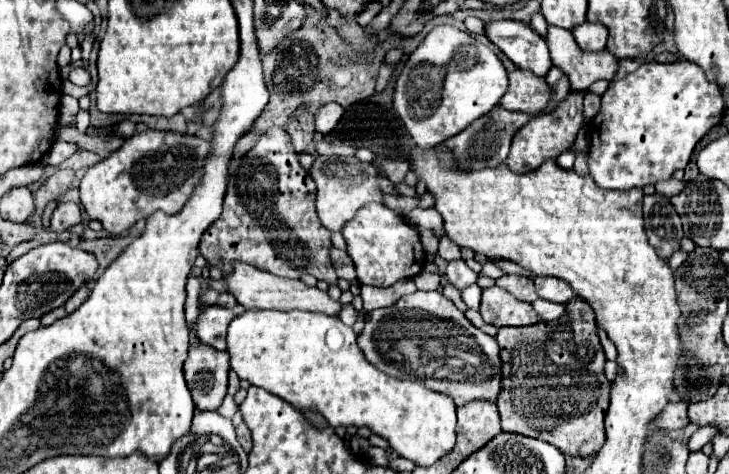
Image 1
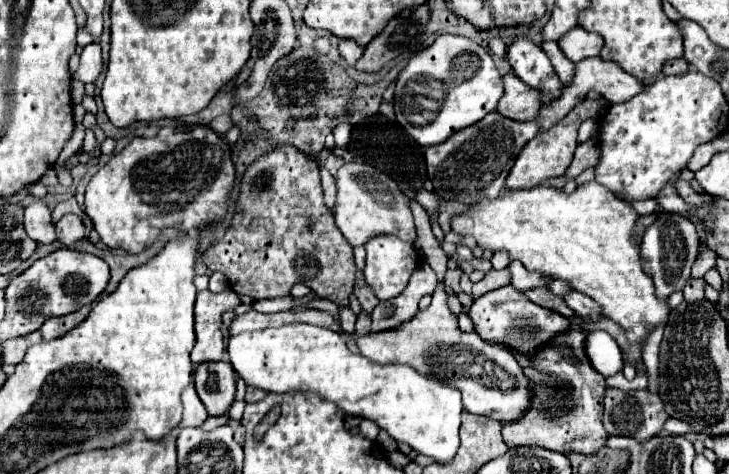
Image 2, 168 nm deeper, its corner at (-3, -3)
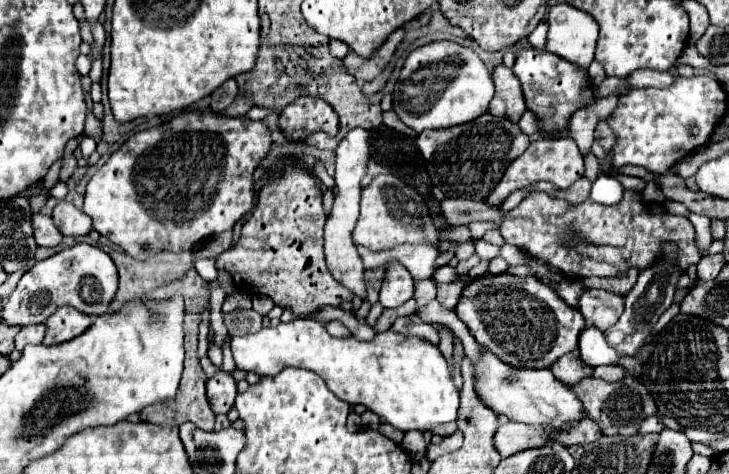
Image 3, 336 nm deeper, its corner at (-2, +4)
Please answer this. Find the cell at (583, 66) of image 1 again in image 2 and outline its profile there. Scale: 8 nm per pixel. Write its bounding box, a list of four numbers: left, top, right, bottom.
[539,56,643,130]

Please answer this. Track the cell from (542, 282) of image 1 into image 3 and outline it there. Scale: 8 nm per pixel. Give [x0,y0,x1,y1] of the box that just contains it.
[578,289,624,331]

